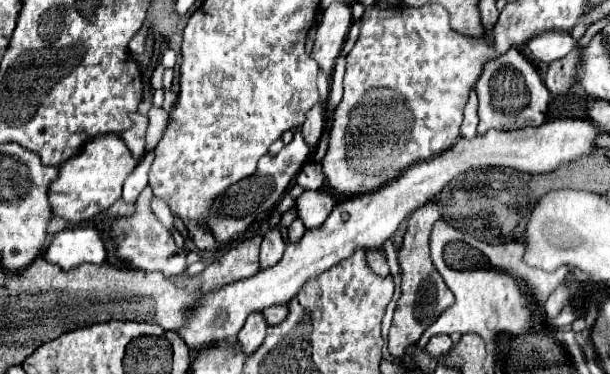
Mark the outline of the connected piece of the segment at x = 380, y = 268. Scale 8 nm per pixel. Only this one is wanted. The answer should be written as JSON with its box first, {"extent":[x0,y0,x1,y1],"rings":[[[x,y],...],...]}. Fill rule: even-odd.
{"extent":[367,257,389,277],"rings":[[[367,257],[367,265],[371,267],[373,273],[377,273],[381,277],[389,275],[389,265],[387,265],[385,257]]]}

